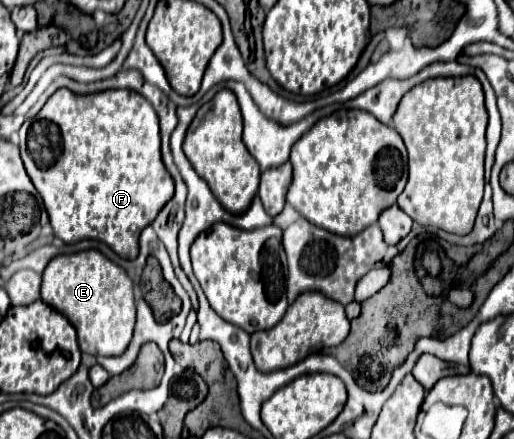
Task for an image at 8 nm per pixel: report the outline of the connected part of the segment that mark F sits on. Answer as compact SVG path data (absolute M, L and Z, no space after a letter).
M58 89L40 113L22 125L20 149L28 177L38 189L50 215L54 235L64 243L98 239L122 259L136 259L140 231L156 219L160 209L174 195L174 181L160 157L158 115L154 107L132 89L114 89L90 95Z

